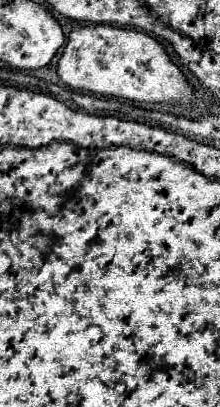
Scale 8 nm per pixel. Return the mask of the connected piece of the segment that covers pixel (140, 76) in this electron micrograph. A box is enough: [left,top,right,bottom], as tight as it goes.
[57,25,195,105]

